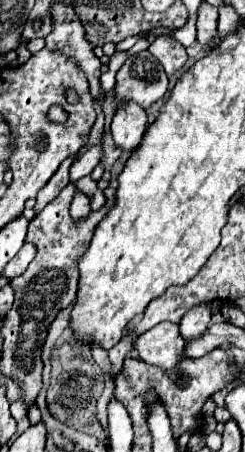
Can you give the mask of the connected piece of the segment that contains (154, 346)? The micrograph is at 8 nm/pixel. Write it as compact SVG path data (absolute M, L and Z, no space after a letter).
M161 322L159 326L141 334L135 340L133 348L135 348L139 360L143 360L151 366L169 370L183 360L185 340L179 334L179 324Z

